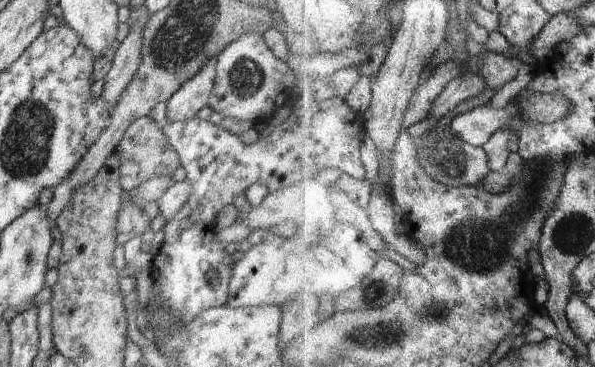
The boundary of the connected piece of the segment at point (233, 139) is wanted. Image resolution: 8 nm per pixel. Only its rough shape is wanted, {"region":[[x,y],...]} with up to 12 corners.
{"region":[[305,92],[266,137],[152,118],[192,194],[163,226],[150,304],[182,324],[226,305],[216,216],[341,173],[367,178],[364,114]]}

